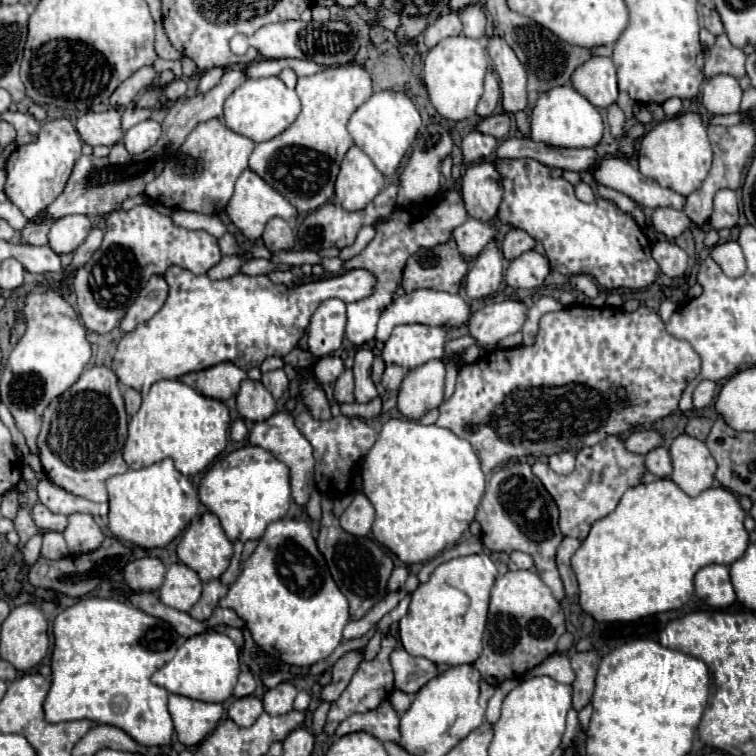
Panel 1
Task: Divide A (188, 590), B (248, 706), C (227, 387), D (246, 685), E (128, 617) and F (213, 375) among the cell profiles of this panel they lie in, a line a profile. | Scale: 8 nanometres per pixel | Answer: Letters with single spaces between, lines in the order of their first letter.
A
B
C F
D
E

